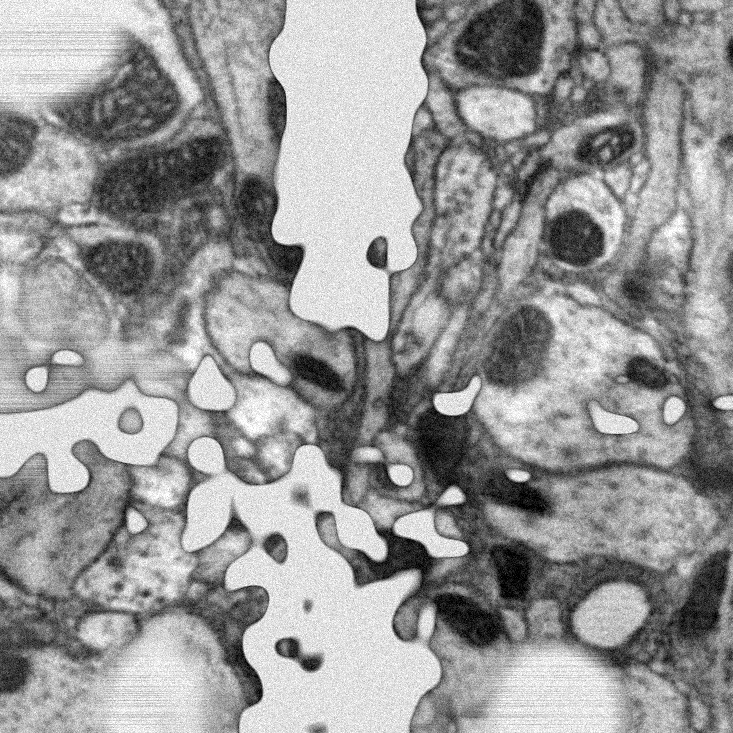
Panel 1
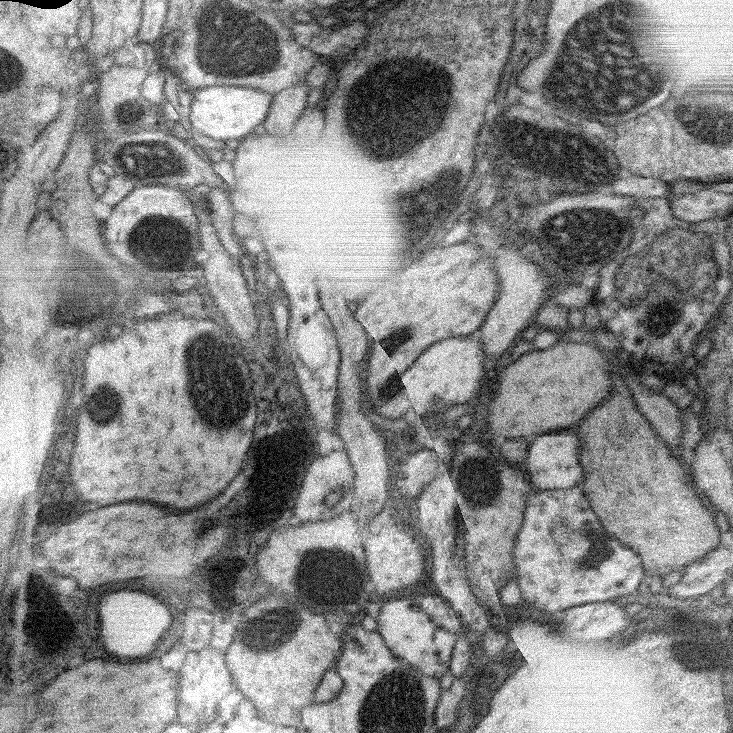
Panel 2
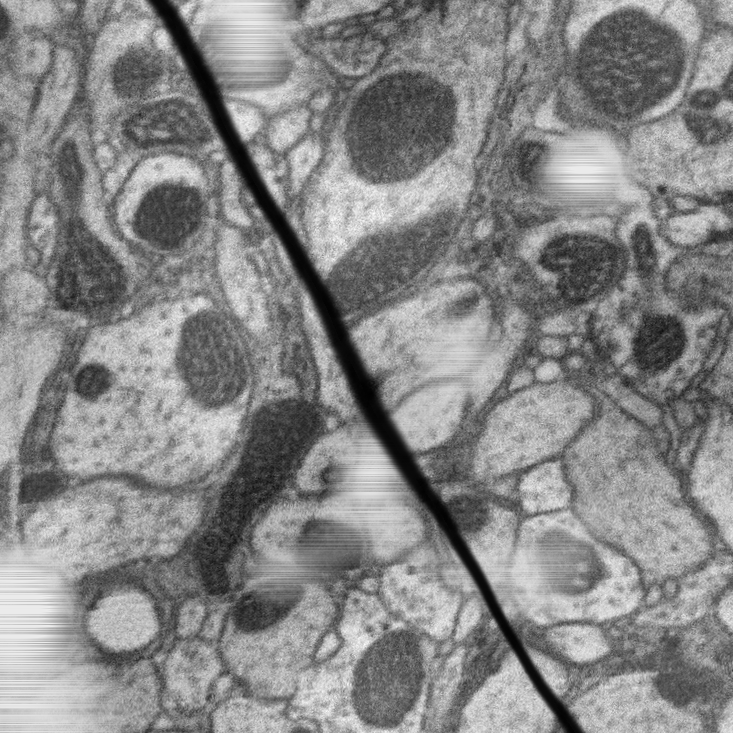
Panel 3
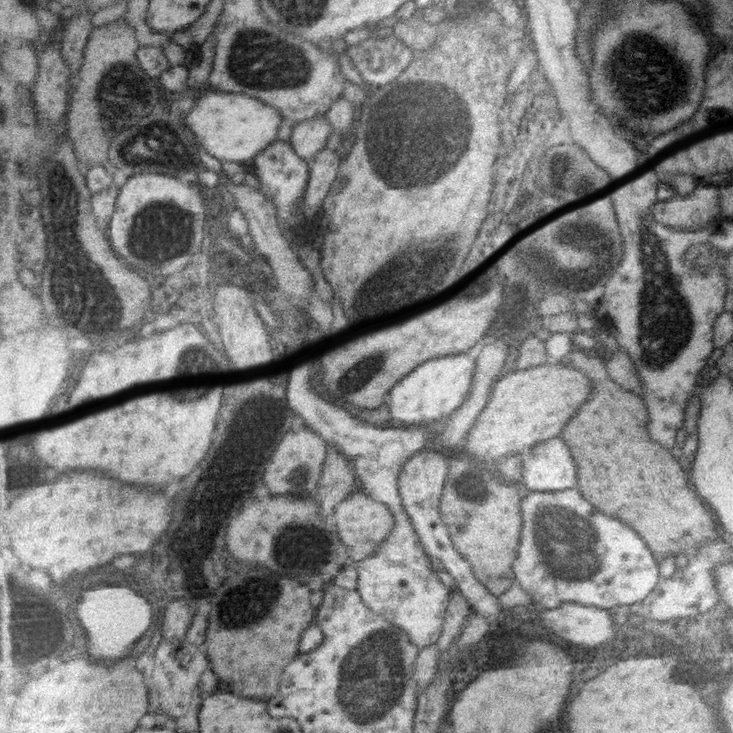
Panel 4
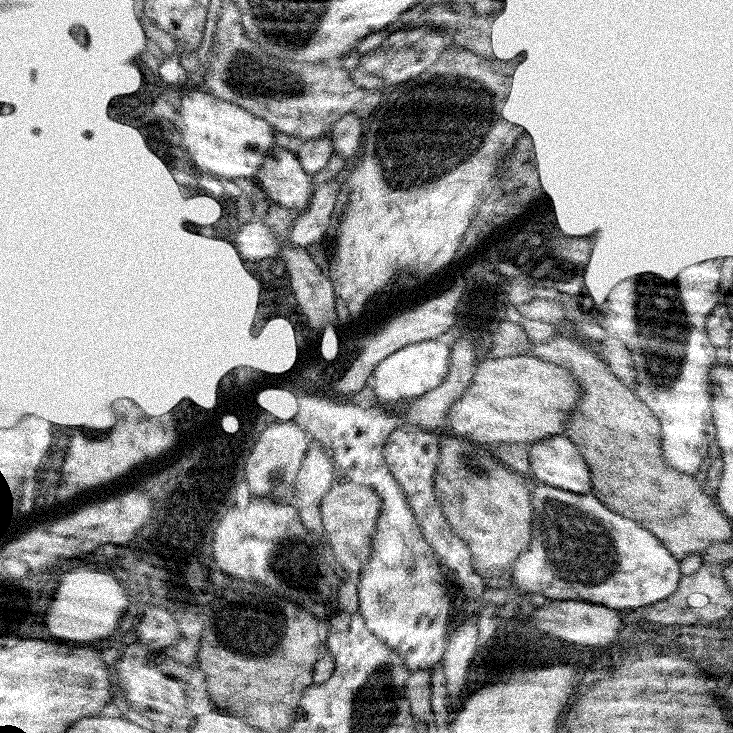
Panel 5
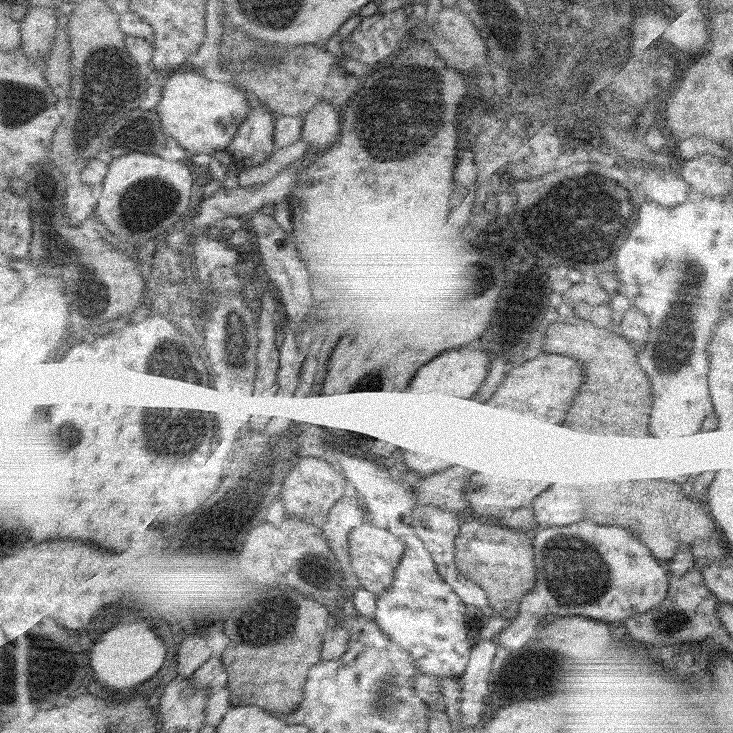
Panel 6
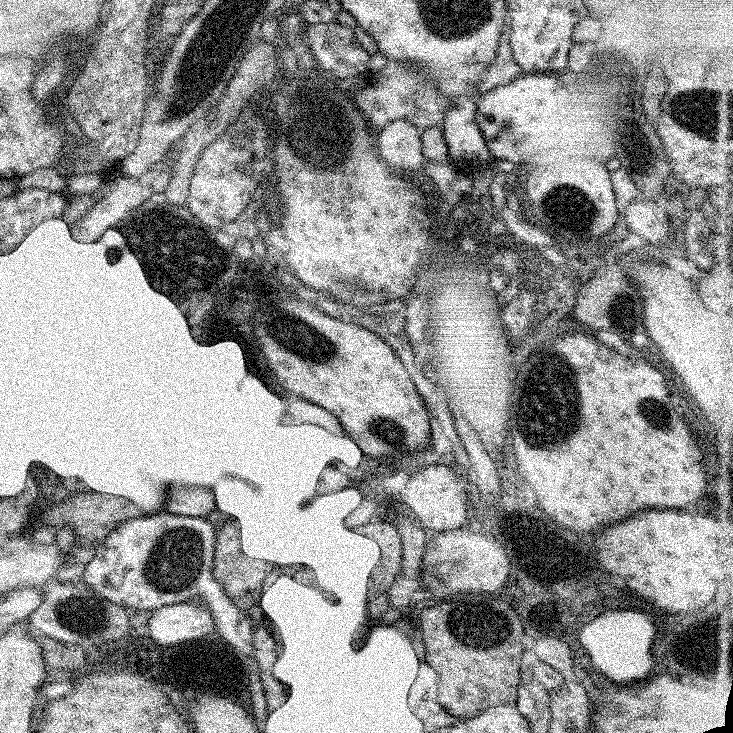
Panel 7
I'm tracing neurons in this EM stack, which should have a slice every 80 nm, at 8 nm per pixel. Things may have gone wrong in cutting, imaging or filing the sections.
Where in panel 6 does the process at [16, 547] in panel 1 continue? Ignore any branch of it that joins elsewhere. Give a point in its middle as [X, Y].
[613, 417]

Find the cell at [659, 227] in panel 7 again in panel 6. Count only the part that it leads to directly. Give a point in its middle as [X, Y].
[82, 199]

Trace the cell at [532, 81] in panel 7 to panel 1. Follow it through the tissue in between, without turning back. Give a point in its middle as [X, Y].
[504, 115]

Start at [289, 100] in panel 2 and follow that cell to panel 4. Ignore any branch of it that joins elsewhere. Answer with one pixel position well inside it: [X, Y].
[308, 139]

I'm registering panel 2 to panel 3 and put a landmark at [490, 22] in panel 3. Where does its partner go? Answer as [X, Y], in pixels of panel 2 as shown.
[488, 6]

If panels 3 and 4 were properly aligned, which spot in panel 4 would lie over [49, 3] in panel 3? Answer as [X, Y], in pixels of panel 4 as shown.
[36, 18]

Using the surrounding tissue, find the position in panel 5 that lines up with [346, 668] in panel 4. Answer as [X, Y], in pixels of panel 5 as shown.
[354, 699]

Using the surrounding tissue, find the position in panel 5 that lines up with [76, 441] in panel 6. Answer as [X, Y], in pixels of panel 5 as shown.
[108, 436]

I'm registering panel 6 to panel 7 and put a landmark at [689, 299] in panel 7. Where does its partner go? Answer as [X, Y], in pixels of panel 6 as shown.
[30, 291]

